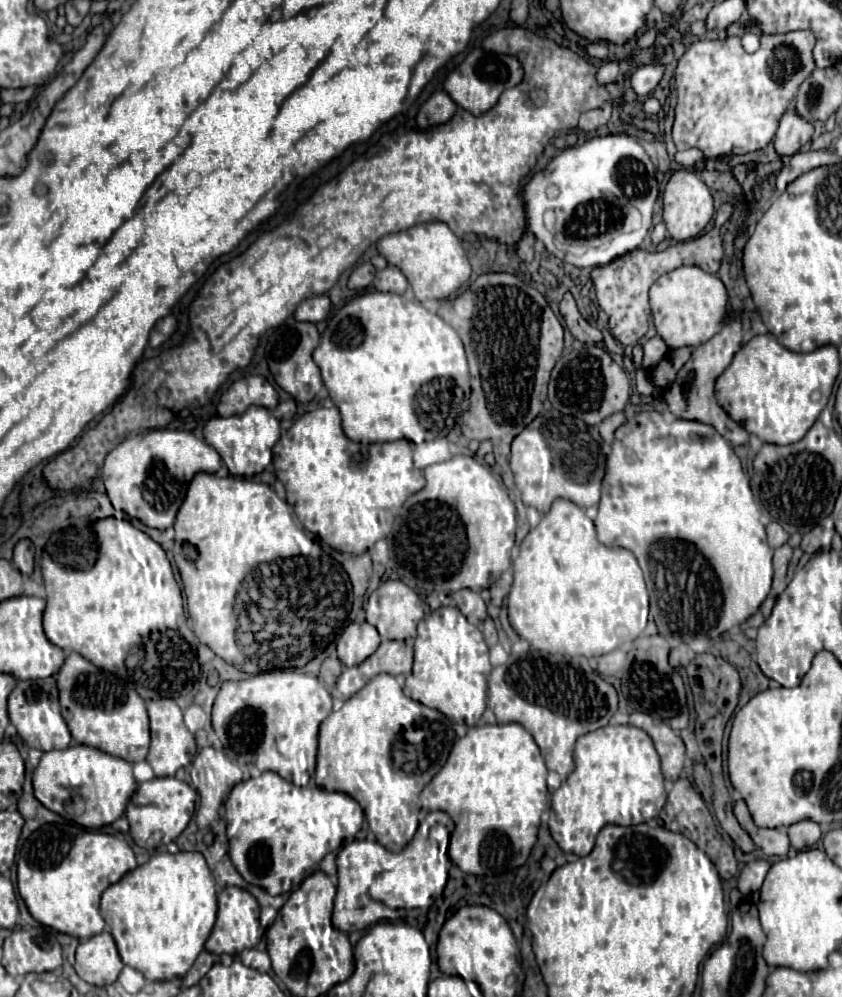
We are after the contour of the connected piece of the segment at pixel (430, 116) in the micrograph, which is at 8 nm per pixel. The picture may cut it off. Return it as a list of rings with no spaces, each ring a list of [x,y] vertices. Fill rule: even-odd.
[[[434,92],[418,110],[416,114],[416,124],[420,128],[430,128],[436,124],[444,124],[452,118],[456,112],[454,100],[446,92]]]

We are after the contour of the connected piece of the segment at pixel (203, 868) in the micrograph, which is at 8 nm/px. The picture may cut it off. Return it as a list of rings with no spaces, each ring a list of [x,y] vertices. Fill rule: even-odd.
[[[156,852],[146,864],[128,872],[104,892],[102,916],[110,926],[118,954],[126,966],[142,972],[148,980],[184,978],[204,948],[216,920],[216,888],[204,856],[200,856],[200,852]]]

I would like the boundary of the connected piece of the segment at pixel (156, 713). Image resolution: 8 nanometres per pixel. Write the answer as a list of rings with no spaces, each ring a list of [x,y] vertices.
[[[160,698],[148,702],[148,716],[150,716],[150,730],[152,730],[152,744],[146,756],[146,762],[152,766],[156,776],[174,776],[178,768],[190,764],[192,756],[196,754],[196,740],[194,734],[182,722],[182,710],[178,708],[176,700]]]

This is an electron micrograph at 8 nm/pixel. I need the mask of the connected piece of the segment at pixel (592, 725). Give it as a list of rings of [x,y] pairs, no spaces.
[[[530,650],[490,672],[488,708],[496,714],[498,724],[522,724],[534,736],[548,770],[568,776],[574,770],[572,748],[576,738],[610,722],[618,710],[618,694],[614,686],[606,684],[594,670],[584,670],[574,660],[570,666],[562,656]]]

